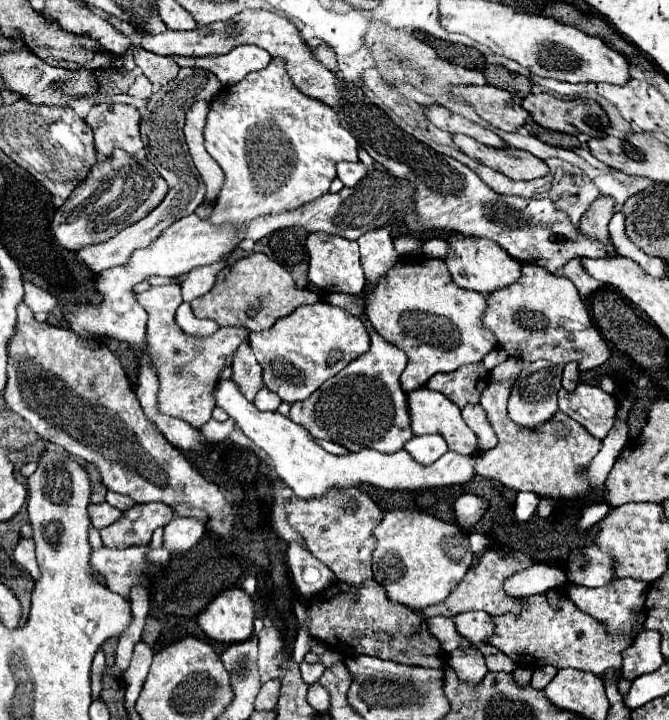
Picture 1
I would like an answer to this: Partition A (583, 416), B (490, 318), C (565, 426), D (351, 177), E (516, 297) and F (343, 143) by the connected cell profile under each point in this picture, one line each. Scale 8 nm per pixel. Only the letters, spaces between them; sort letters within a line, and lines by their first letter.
A
B E
C
D
F

